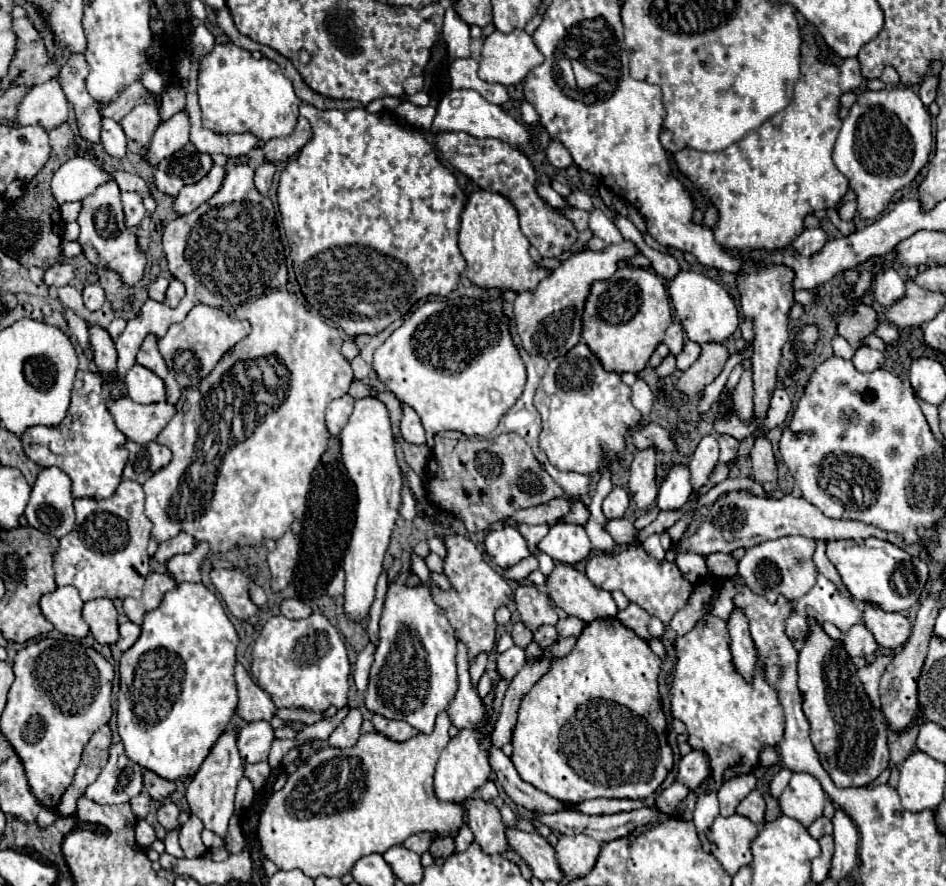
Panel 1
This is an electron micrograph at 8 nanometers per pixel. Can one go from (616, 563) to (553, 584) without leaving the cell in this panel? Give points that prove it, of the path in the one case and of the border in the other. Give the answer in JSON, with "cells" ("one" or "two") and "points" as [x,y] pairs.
{"cells":"two","points":[[583,569],[584,573],[589,577],[589,580],[591,580],[591,582],[597,588],[602,588],[603,590],[606,590],[607,592],[611,593]]}

